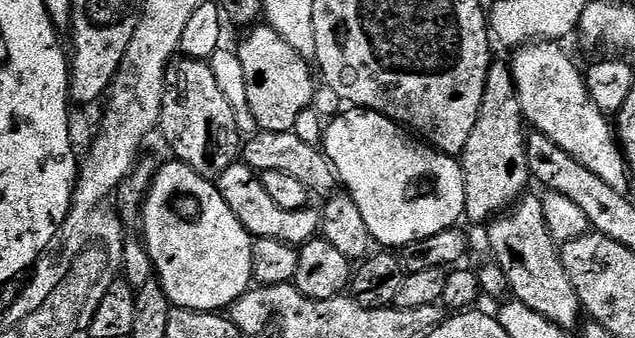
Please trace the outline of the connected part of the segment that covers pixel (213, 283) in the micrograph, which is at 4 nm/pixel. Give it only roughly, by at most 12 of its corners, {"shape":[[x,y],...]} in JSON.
{"shape":[[153,173],[138,219],[177,310],[227,311],[253,237],[215,181]]}

